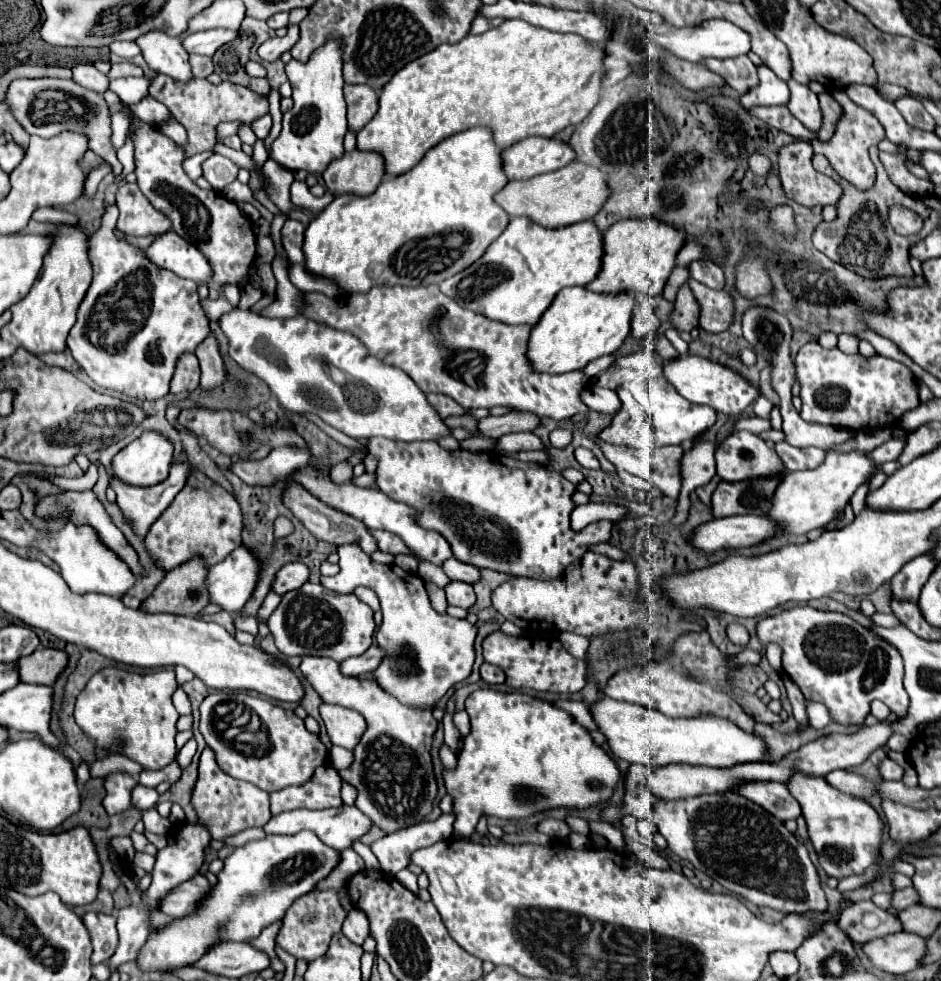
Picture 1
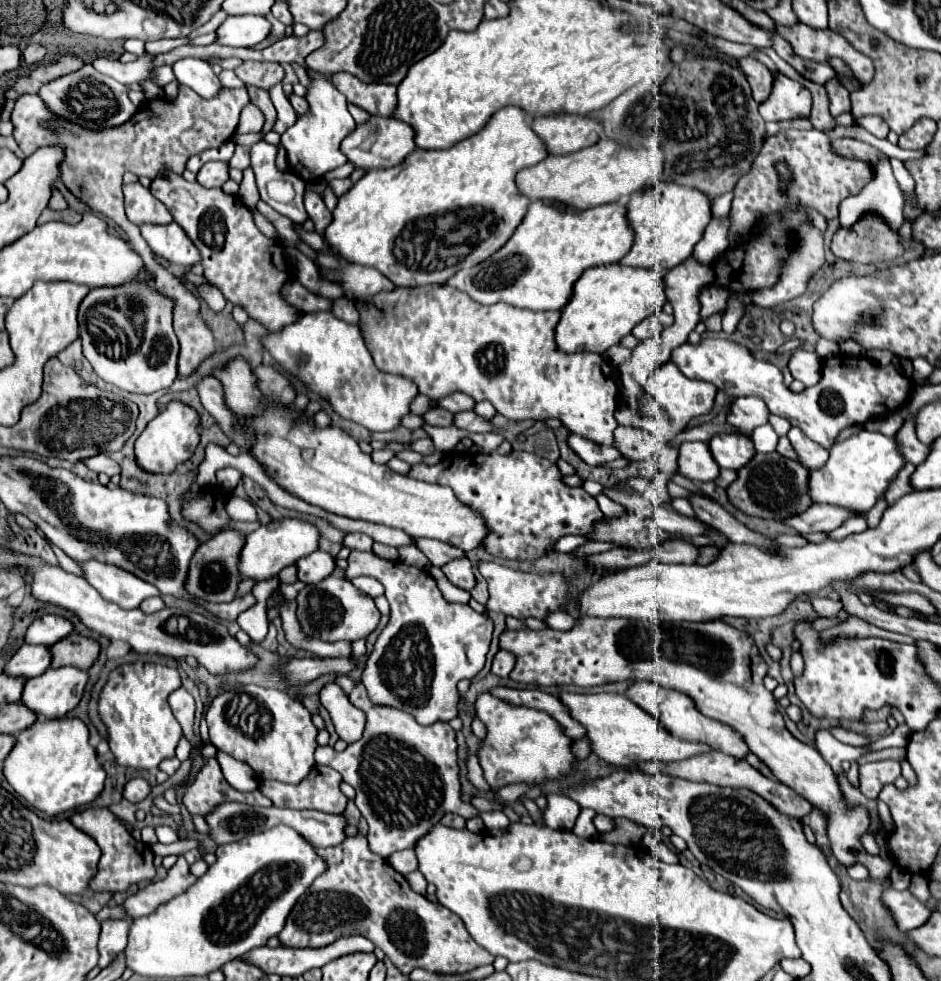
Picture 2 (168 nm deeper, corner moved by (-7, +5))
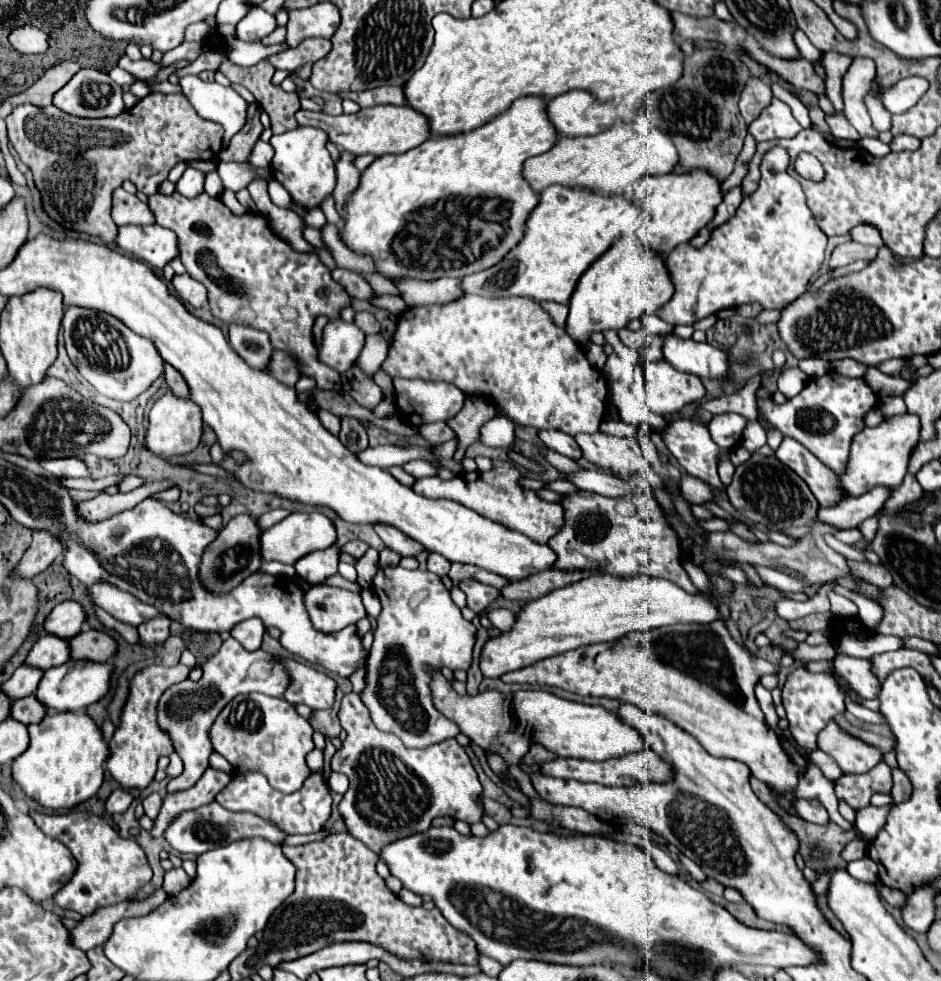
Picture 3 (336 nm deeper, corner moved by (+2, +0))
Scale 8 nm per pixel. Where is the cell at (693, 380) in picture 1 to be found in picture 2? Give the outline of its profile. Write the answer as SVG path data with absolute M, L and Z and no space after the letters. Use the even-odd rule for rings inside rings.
M707 338L695 346L677 346L671 354L671 362L675 362L687 378L711 382L717 390L723 390L731 398L763 398L771 414L787 418L793 426L799 426L809 438L825 448L833 444L835 436L843 428L855 424L861 426L871 418L897 412L909 400L913 390L911 380L893 364L881 366L867 358L835 356L825 360L827 364L823 366L823 376L815 386L795 394L783 384L783 374L775 364L757 360L749 348L723 338Z

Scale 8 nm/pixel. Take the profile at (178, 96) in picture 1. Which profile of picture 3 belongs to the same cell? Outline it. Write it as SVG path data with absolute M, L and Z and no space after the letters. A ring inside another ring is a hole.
M152 93L140 99L132 109L122 111L118 117L104 119L86 119L60 111L58 107L34 107L20 105L14 107L6 117L8 137L12 147L18 151L20 159L30 167L34 175L36 189L42 195L42 209L50 219L60 223L66 229L86 233L90 237L98 237L104 245L112 245L116 225L110 219L112 207L112 191L120 187L126 179L130 179L144 195L154 195L158 185L166 179L168 171L180 161L210 161L216 159L222 149L222 127L202 119L190 101L184 95L164 95ZM116 137L126 137L126 143L116 145Z

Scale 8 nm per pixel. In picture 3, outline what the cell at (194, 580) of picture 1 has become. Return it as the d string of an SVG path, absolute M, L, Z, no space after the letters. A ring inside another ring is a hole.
M248 513L236 515L234 519L230 519L230 523L218 533L218 539L210 543L210 547L206 549L206 555L202 555L202 567L200 567L202 583L206 583L206 587L210 587L210 591L214 593L226 593L234 589L238 583L242 583L246 575L252 575L254 571L258 571L262 565L260 533L262 531L256 519Z

